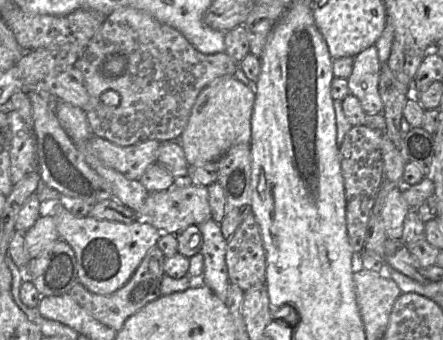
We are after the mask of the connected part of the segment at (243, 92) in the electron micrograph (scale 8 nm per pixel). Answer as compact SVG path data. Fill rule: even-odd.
M233 75L217 77L198 94L192 107L188 123L179 136L189 165L203 165L216 161L238 144L250 144L251 117L255 91Z

